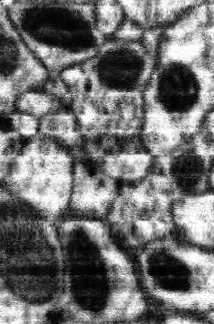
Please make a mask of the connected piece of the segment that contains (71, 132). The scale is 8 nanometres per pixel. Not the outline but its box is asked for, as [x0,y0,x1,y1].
[38,109,83,149]

